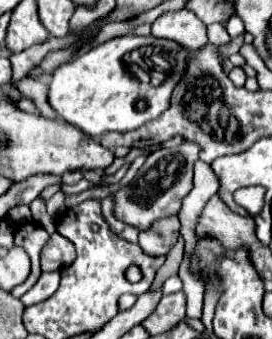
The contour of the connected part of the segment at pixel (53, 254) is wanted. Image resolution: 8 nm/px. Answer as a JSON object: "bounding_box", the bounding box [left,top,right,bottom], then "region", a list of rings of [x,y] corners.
{"bounding_box":[41,232,75,272],"region":[[[53,232],[47,240],[45,250],[41,252],[41,270],[51,272],[51,270],[61,270],[69,266],[75,260],[75,248],[71,240],[65,236],[59,236],[59,232]]]}

